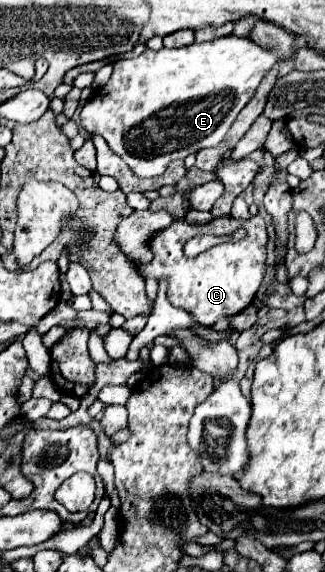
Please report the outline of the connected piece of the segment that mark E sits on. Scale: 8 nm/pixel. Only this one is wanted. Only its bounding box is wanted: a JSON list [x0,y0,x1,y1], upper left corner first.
[81,35,277,175]

